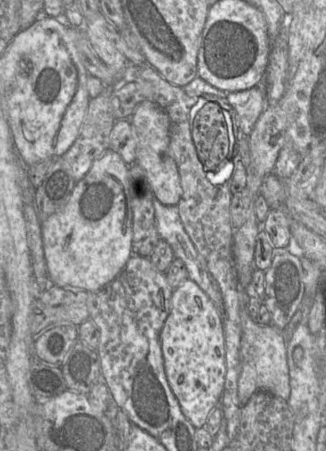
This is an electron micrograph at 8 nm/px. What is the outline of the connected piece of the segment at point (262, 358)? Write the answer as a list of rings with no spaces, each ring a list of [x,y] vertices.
[[[248,305],[241,310],[242,334],[240,341],[240,374],[238,378],[238,399],[241,405],[260,390],[288,400],[291,392],[287,364],[286,339],[282,331],[273,325],[259,325],[249,315]]]

